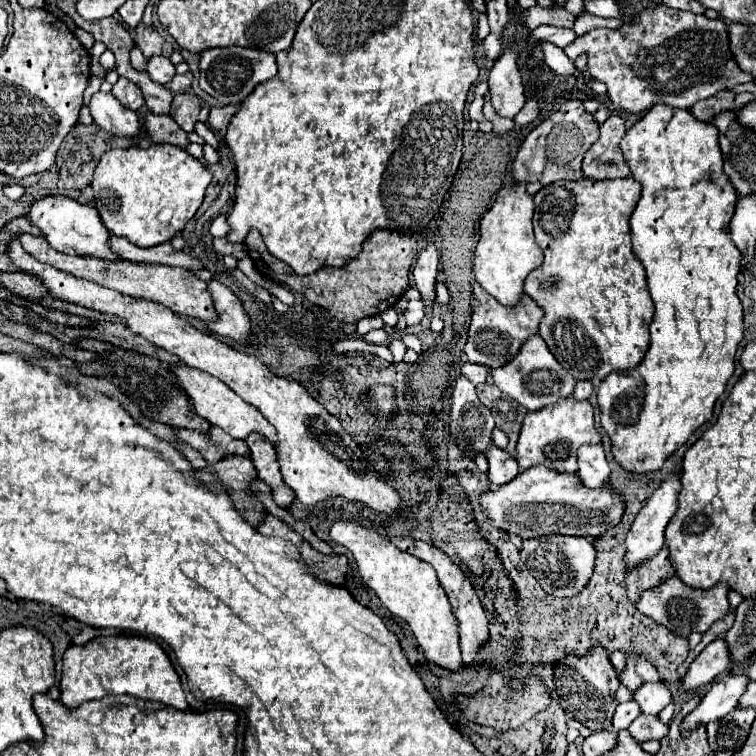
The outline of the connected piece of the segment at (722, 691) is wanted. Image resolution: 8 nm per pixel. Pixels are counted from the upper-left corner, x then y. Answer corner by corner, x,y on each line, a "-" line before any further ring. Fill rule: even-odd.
727,675
723,679
717,679
701,697
701,703
689,715
685,715
681,733
687,735
701,725
723,719
731,709
737,707
737,701
743,695
747,683
749,677
745,675

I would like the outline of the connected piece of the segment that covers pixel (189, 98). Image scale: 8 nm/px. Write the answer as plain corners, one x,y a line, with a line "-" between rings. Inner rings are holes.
181,93
173,97
171,115
179,123
179,127
183,127
187,133
193,131
199,111
201,111
201,99
195,93

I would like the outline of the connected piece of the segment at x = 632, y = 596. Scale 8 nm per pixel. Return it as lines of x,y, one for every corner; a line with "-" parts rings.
663,547
653,559
649,559
649,563
639,565
637,569
633,569
627,575
627,597
631,603
637,603
637,599
641,597
643,591
649,591
657,585
661,585
665,579
673,577
675,571
669,563
669,551
667,547

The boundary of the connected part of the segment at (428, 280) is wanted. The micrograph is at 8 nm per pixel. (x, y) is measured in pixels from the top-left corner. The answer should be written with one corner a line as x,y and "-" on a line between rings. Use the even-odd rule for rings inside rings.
427,245
413,267
413,285
421,293
421,301
425,307
433,307
435,303
435,277
437,277
437,267
439,267
439,253
433,245

